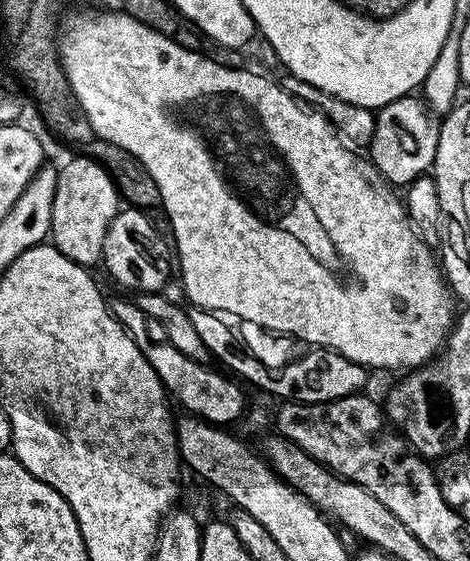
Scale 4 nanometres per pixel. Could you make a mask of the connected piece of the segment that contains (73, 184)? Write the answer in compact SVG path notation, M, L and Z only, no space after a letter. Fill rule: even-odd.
M89 156L74 157L58 171L56 183L56 199L52 203L52 223L50 224L50 237L52 244L68 259L72 259L77 265L87 267L97 266L102 259L104 251L104 235L108 235L108 227L112 219L120 212L120 194L114 185L114 180L106 172L103 165L97 161L91 161Z

